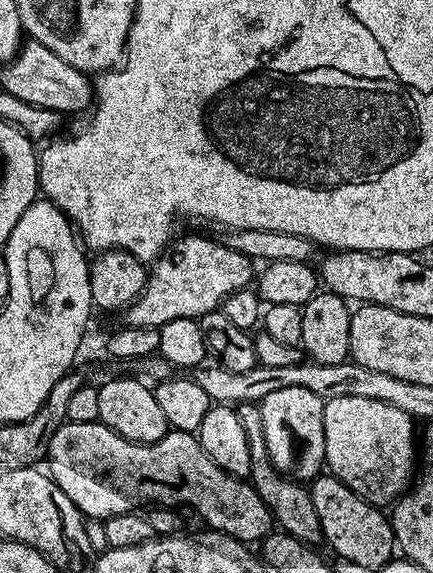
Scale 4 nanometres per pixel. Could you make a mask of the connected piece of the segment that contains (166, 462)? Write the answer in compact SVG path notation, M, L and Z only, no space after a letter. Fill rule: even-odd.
M66 422L59 426L59 430L55 430L49 443L47 471L59 490L63 490L63 494L67 494L71 502L75 502L82 516L91 520L104 522L115 514L136 512L146 506L182 506L181 504L189 503L209 523L206 525L212 531L224 532L226 536L234 536L242 542L264 540L275 524L273 515L267 510L263 498L259 498L253 485L215 466L215 462L211 462L192 432L170 430L163 438L159 438L159 442L136 444L100 422Z

